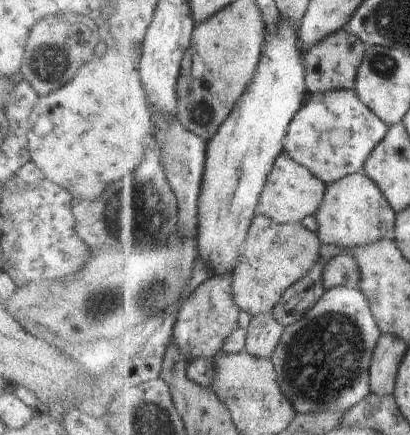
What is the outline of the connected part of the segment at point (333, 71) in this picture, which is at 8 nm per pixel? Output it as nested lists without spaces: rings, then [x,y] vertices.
[[[346,28],[324,38],[316,47],[306,54],[306,81],[309,91],[314,93],[329,93],[334,90],[356,90],[358,74],[362,68],[366,52],[366,42]]]

